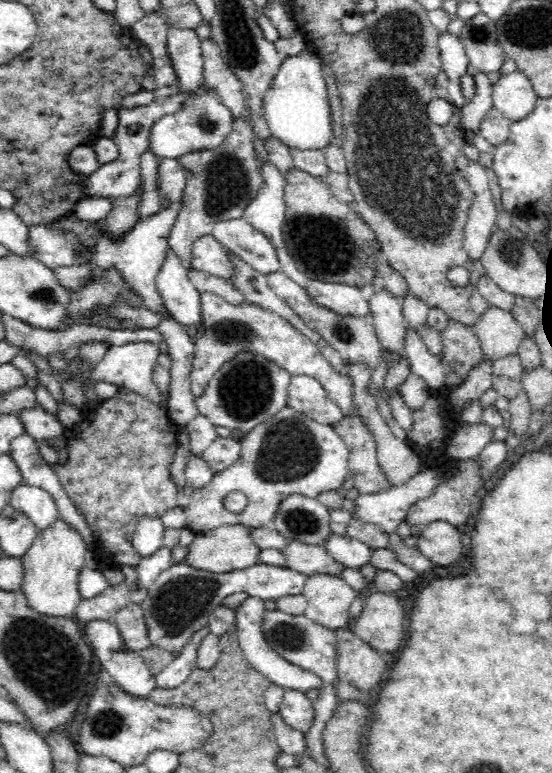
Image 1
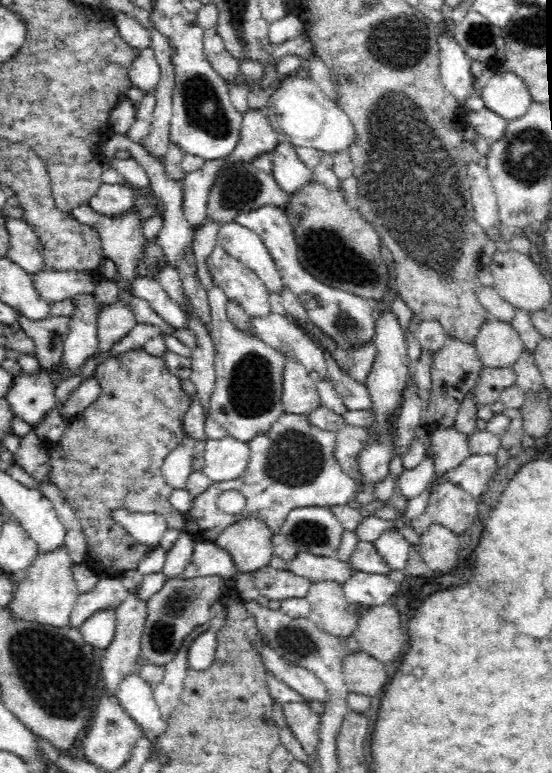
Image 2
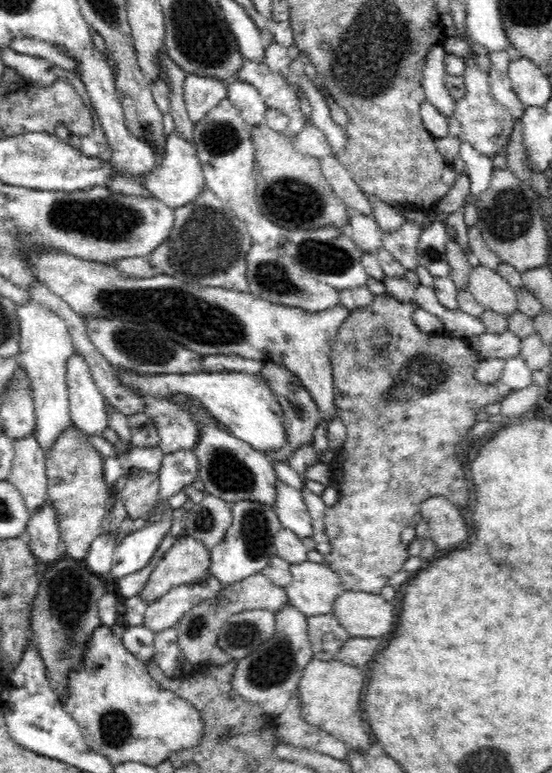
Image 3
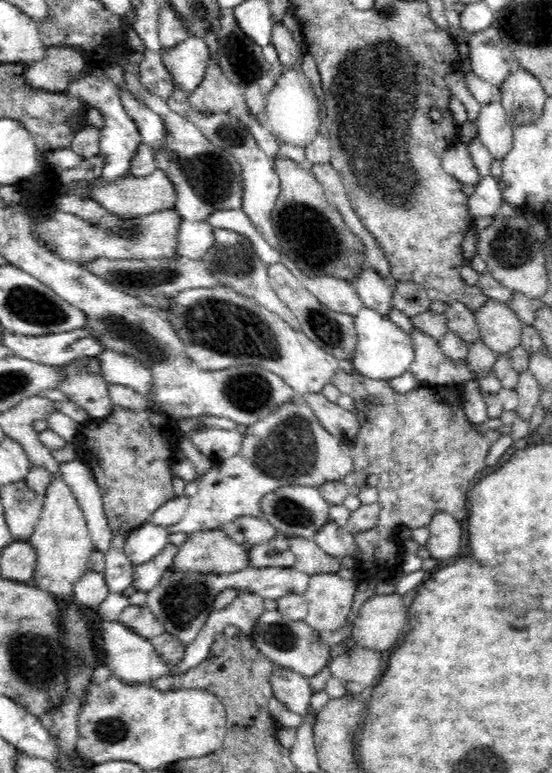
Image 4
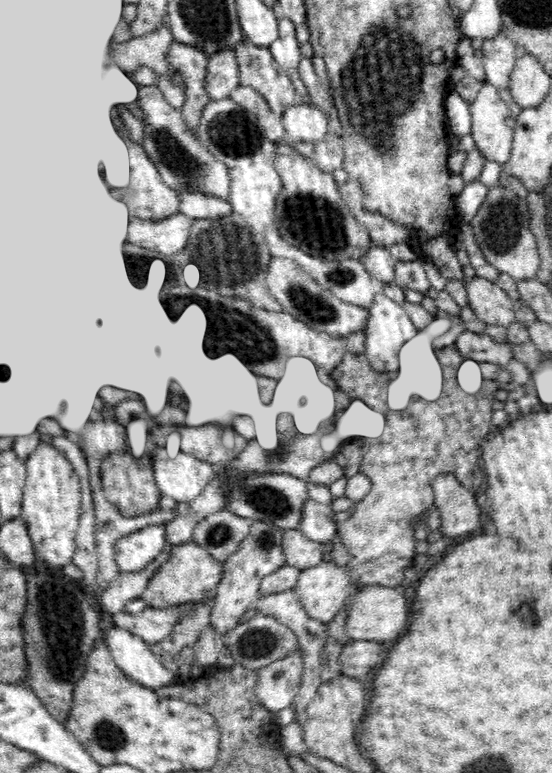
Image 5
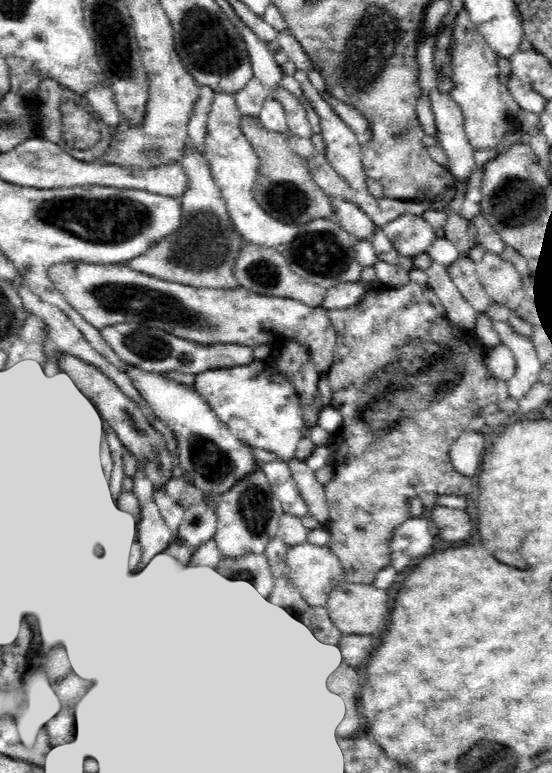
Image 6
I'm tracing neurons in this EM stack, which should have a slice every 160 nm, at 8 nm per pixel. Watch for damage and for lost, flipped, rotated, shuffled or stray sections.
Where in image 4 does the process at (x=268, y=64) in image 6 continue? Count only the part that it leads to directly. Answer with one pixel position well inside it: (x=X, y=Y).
(x=254, y=17)

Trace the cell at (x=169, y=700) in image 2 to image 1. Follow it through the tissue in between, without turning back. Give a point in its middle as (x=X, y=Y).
(x=175, y=674)

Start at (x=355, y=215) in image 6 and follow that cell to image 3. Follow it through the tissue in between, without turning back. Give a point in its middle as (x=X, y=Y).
(x=365, y=230)

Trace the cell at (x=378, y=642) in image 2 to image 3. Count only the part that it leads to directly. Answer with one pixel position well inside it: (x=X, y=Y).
(x=366, y=615)

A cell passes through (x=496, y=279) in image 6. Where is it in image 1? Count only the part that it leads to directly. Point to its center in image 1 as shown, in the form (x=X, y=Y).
(x=501, y=335)

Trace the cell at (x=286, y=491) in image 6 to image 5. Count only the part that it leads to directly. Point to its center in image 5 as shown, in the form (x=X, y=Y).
(x=315, y=522)

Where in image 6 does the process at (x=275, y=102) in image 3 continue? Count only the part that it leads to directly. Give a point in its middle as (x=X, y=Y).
(x=297, y=118)

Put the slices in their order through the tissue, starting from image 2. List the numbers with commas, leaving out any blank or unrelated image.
2, 1, 4, 5, 3, 6

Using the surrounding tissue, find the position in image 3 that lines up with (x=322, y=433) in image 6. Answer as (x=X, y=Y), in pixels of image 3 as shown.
(x=321, y=449)

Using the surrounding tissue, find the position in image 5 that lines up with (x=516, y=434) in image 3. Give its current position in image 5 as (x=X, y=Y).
(x=523, y=417)

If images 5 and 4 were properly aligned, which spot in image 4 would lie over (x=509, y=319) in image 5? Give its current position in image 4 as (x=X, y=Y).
(x=516, y=331)

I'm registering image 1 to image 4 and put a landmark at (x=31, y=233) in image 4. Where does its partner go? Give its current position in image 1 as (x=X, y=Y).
(x=43, y=231)

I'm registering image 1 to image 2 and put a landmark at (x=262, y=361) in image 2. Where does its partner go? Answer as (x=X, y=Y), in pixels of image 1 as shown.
(x=262, y=361)

